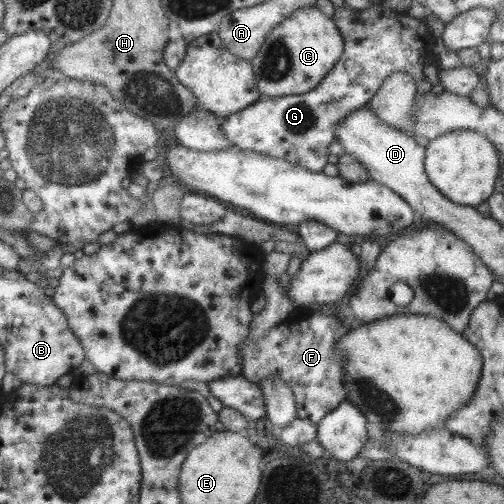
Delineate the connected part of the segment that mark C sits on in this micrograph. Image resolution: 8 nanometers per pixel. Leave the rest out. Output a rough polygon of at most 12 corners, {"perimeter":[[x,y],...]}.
{"perimeter":[[299,8],[250,61],[264,98],[317,86],[343,54],[332,18]]}

